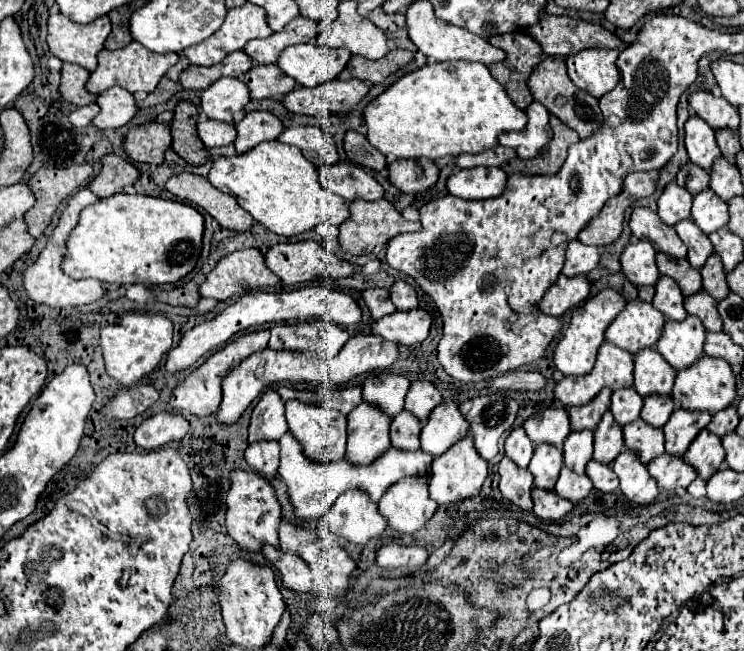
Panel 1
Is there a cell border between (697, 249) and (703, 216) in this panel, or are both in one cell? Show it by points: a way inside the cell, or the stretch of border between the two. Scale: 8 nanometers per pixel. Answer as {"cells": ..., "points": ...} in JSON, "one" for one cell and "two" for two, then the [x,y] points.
{"cells":"two","points":[[691,218],[694,220],[694,223],[698,225],[698,227],[706,235],[709,236]]}

